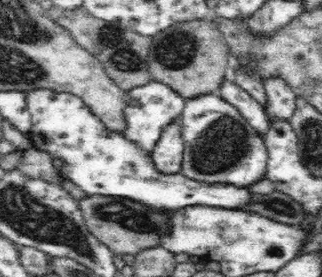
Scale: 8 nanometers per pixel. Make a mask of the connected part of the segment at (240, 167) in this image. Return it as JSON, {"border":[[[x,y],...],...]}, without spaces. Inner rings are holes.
{"border":[[[205,94],[188,98],[179,118],[182,123],[182,140],[185,147],[181,167],[183,176],[203,184],[221,183],[237,188],[246,188],[248,185],[258,183],[265,178],[268,152],[264,139],[257,135],[255,128],[245,120],[245,116],[241,115],[237,107],[223,98]]]}

